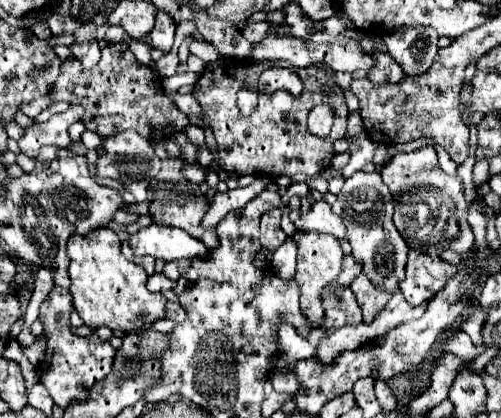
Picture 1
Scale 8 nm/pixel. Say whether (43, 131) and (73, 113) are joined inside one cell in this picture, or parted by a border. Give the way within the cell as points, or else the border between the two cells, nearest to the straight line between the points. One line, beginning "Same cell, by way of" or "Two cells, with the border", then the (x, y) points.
Same cell, by way of (58, 122)

